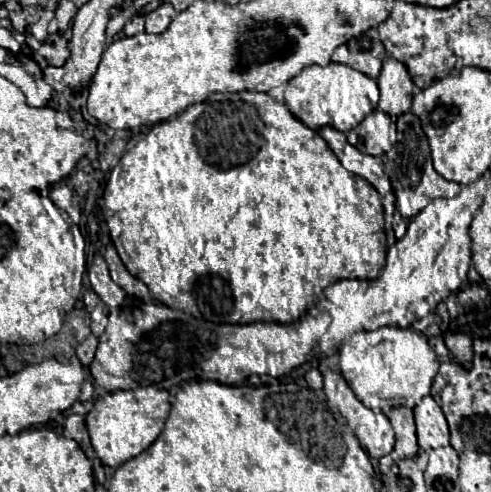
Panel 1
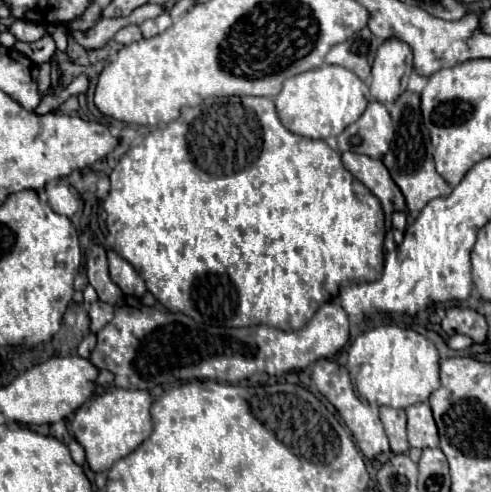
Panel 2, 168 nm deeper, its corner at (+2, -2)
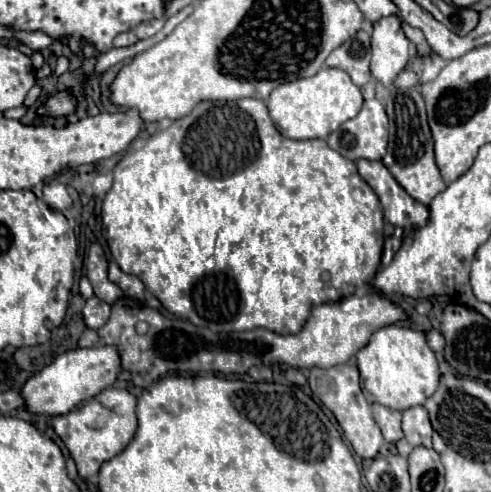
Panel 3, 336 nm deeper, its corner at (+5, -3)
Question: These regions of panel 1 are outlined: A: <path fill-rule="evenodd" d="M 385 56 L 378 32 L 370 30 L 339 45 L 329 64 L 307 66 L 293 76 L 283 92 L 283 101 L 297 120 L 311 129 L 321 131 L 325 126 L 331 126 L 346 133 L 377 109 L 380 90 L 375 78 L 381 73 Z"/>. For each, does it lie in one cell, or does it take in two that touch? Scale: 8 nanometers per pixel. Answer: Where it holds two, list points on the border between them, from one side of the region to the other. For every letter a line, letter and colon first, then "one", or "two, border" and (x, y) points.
A: two, border (331, 60), (346, 63), (374, 78)

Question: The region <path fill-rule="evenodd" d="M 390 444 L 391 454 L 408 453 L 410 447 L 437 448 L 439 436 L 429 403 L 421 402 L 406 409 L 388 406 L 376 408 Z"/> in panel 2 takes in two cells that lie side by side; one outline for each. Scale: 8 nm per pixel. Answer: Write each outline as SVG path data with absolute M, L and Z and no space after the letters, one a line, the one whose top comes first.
M421 402L405 409L410 447L415 448L437 448L439 446L439 436L437 426L431 414L429 403Z
M388 406L376 408L380 413L380 419L384 427L384 432L390 444L391 454L398 455L408 453L410 444L406 429L407 417L405 409L395 409Z

